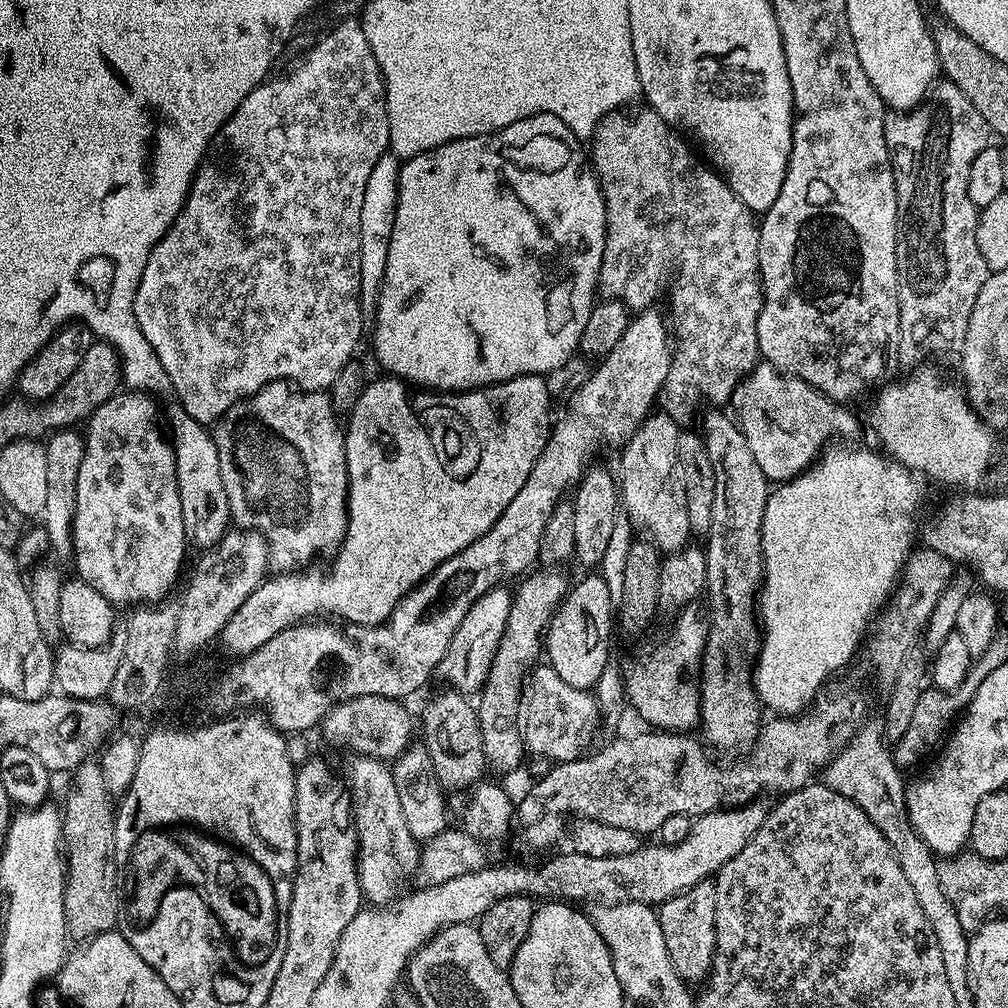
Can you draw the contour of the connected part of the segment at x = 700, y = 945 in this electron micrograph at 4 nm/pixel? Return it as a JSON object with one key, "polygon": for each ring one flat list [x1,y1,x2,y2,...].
{"polygon":[[711,879,700,880,692,888,677,893,659,905,658,915,670,962,680,979,685,982,707,981,712,970,712,955,716,952,715,883]]}

